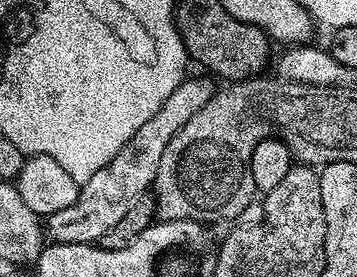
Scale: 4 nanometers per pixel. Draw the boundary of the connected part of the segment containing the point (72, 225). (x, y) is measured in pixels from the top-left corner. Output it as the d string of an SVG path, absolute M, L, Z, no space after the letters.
M190 75L179 86L175 86L175 90L171 90L171 98L167 98L167 102L159 106L156 114L143 122L139 130L135 130L123 150L119 150L119 154L115 154L115 158L111 158L107 166L95 170L91 178L84 180L76 202L67 206L67 210L48 216L43 228L50 241L58 244L96 245L103 234L107 234L107 230L112 230L123 219L123 214L127 214L129 207L152 189L163 150L167 150L171 138L175 138L175 134L179 134L179 130L183 130L183 126L187 126L187 122L195 118L195 114L199 114L199 110L207 106L207 102L213 97L214 81L208 75L200 75Z

